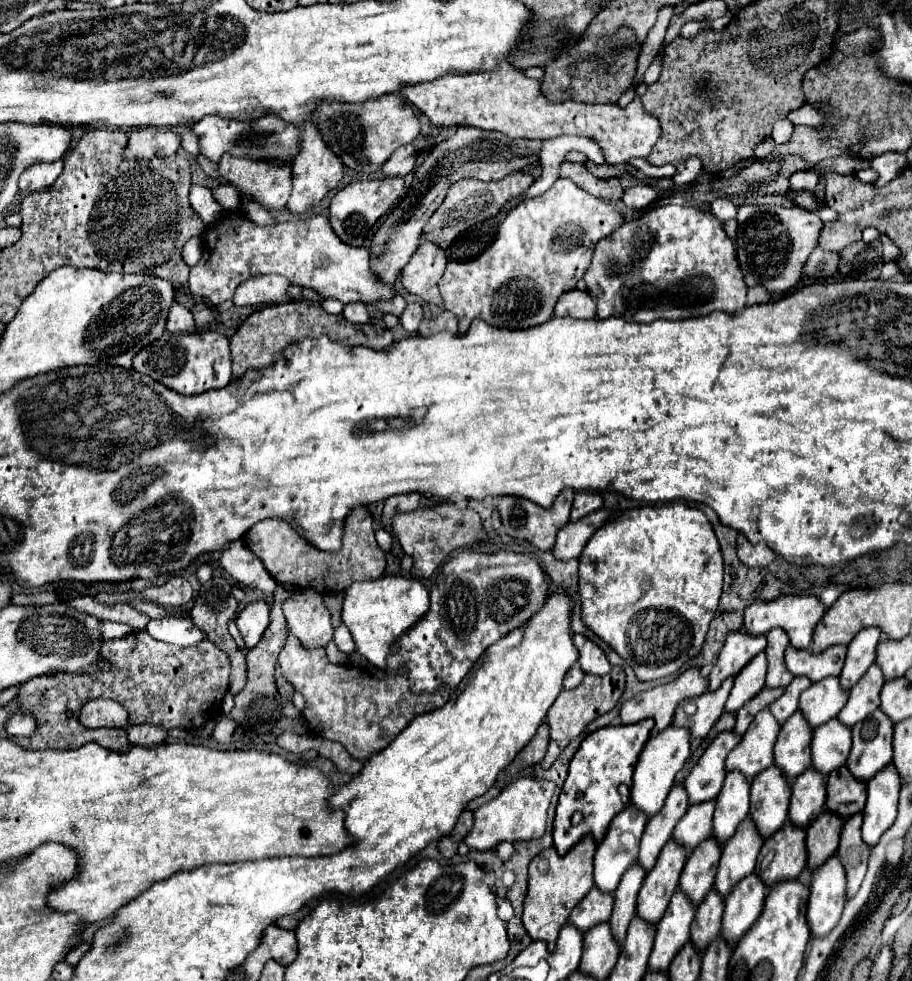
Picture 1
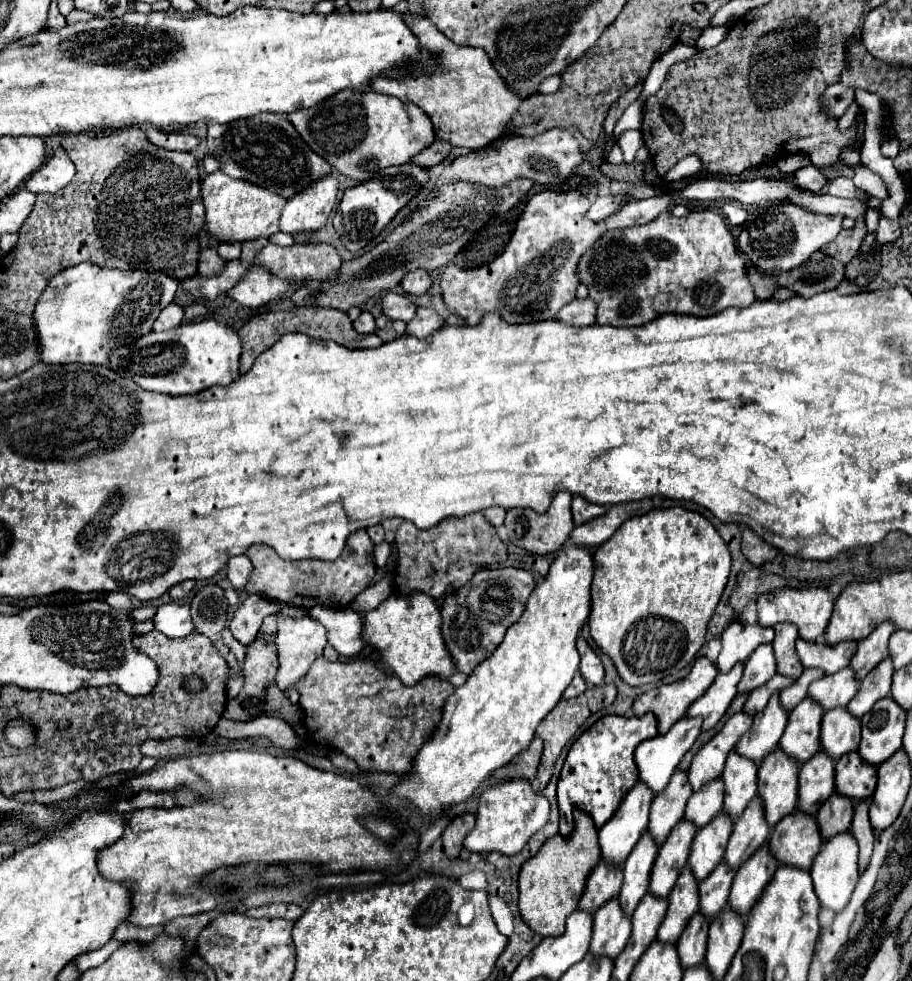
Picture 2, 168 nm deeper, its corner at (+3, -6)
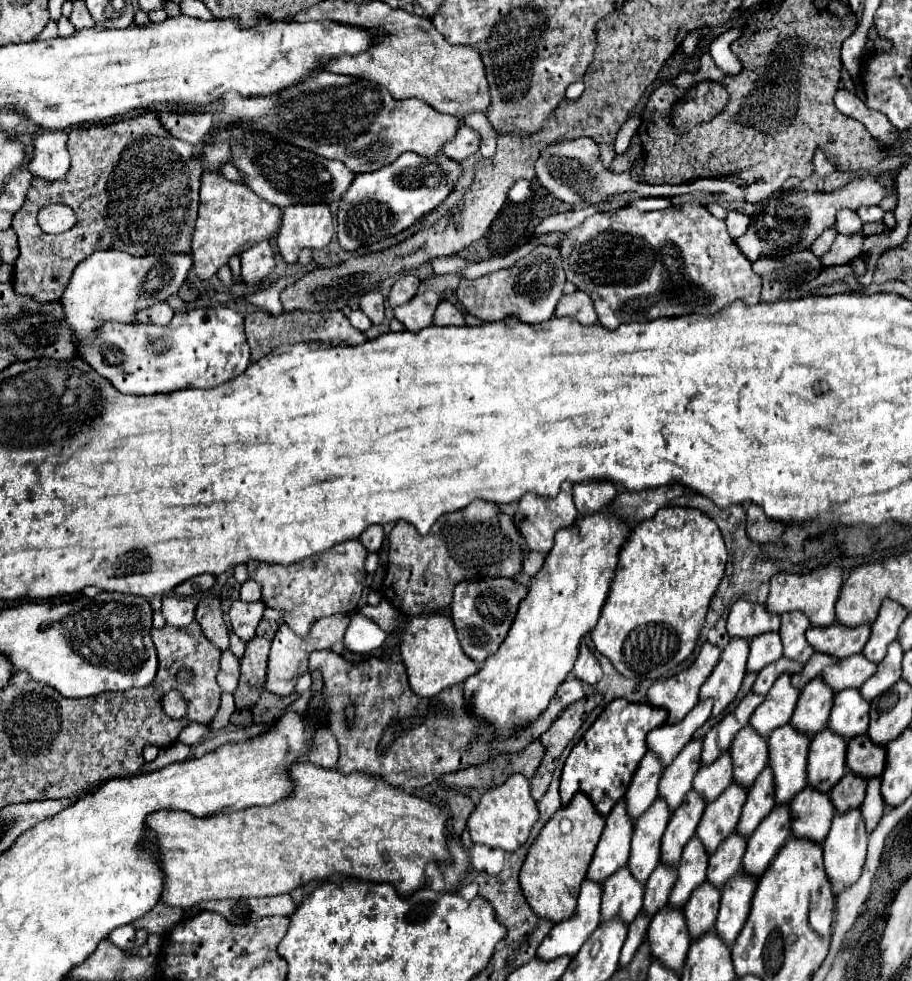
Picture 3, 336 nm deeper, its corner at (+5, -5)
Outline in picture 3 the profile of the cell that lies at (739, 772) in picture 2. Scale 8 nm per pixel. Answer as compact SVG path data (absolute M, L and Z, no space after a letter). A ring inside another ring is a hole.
M745 725L731 745L731 759L735 783L751 787L769 761L767 737L759 735L751 725Z

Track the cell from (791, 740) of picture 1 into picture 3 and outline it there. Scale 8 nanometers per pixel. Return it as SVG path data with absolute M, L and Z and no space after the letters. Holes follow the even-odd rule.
M821 677L809 681L803 687L795 713L791 717L793 727L811 737L823 731L825 721L829 721L829 709L833 707L833 697L835 693L829 689L829 685L825 685L825 681L821 681Z

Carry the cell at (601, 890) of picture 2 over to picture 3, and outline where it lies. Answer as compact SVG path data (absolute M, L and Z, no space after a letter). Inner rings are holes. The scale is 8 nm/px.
M621 799L607 815L607 825L597 843L593 861L587 871L587 879L603 883L619 867L629 861L629 847L633 837L633 819L625 809L625 799Z

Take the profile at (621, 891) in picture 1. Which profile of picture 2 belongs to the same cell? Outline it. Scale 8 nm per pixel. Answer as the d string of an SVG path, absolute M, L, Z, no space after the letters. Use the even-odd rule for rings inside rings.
M645 832L623 864L625 878L623 878L623 886L619 894L619 904L627 916L635 912L637 904L647 894L651 866L655 862L655 856L657 856L657 846L653 838L649 836L649 832Z

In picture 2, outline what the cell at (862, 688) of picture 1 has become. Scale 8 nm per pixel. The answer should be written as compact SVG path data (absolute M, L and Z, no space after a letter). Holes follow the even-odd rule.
M885 658L863 678L855 698L847 704L849 714L853 714L855 718L861 718L871 710L871 706L877 700L887 698L891 690L891 678L893 678L893 664L891 664L891 658Z

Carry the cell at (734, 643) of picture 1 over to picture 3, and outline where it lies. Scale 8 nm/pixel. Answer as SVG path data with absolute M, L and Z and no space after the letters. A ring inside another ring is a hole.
M739 599L729 611L727 631L729 637L751 639L767 631L779 631L779 623L781 617L777 613L769 613L763 603Z

